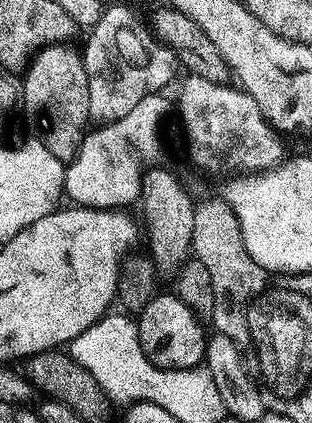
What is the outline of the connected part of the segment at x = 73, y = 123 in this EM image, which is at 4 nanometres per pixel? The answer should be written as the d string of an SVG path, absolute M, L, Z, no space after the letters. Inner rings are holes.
M64 43L50 44L38 51L28 61L23 75L23 108L37 123L36 135L41 145L55 158L66 162L77 156L81 137L90 123L88 110L88 80L84 69L82 53L76 48L65 48Z

